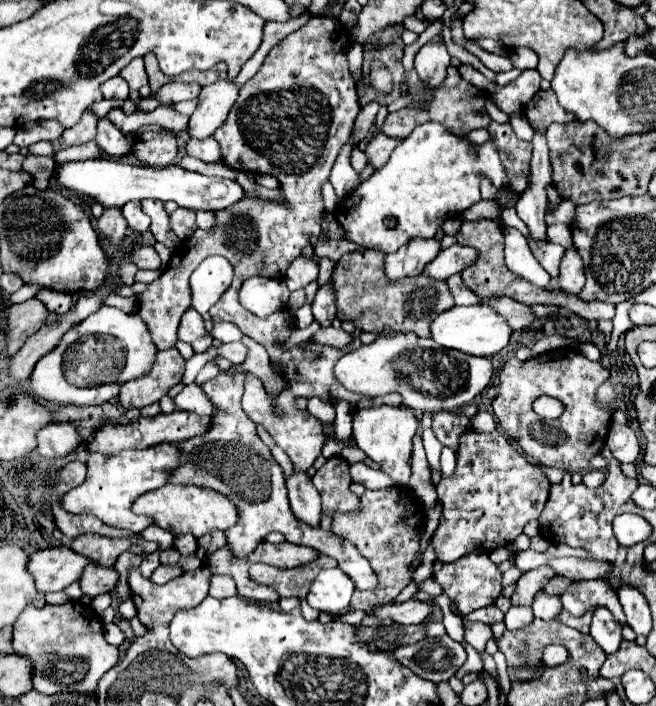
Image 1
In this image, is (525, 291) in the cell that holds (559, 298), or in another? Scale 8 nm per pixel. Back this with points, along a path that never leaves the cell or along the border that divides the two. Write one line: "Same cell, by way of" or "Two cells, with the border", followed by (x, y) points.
Same cell, by way of (542, 295)

